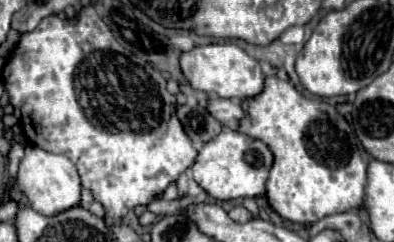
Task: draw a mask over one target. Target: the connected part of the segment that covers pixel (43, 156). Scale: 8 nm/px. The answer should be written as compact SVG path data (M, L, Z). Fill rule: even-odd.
M25 145L25 155L19 161L17 185L27 195L31 207L39 211L41 215L55 215L57 211L65 211L69 207L79 205L81 185L79 185L79 175L73 163L69 163L65 155L49 153L37 145Z

